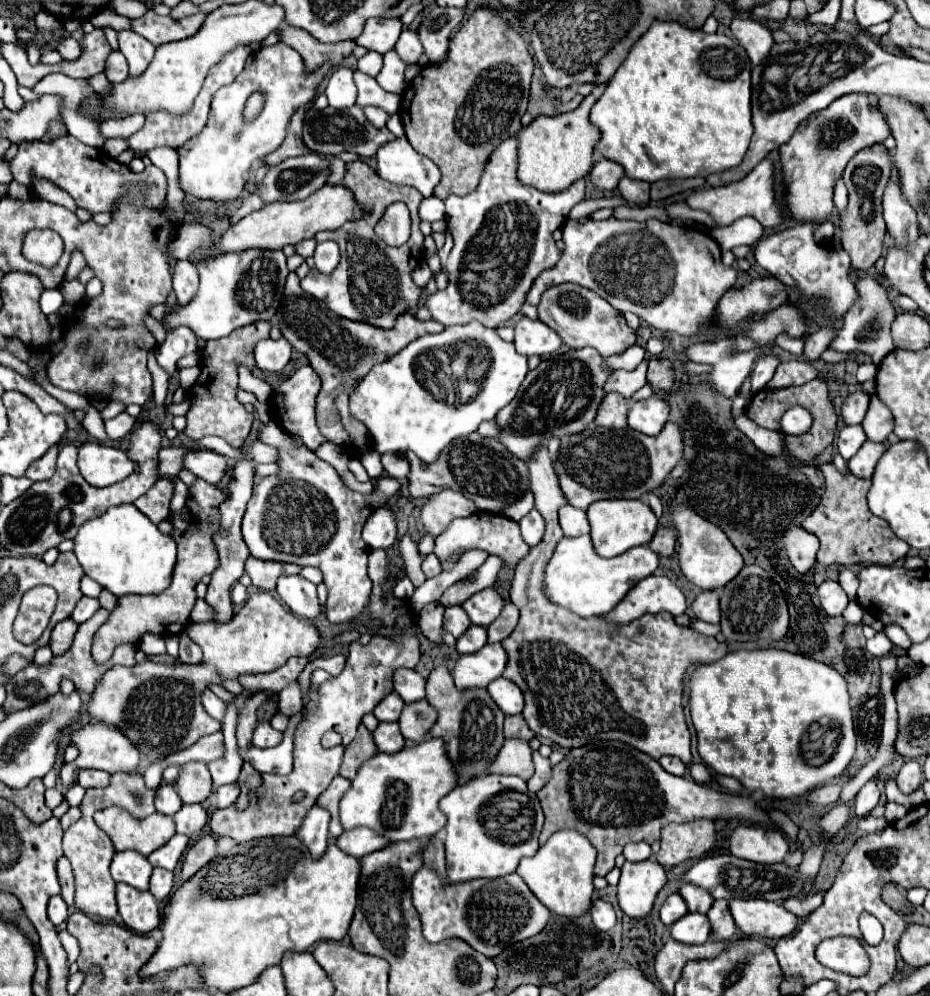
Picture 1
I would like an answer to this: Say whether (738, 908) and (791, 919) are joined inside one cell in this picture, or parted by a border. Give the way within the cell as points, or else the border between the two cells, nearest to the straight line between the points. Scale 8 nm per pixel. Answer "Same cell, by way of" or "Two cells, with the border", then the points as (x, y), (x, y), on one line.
Same cell, by way of (751, 919)

